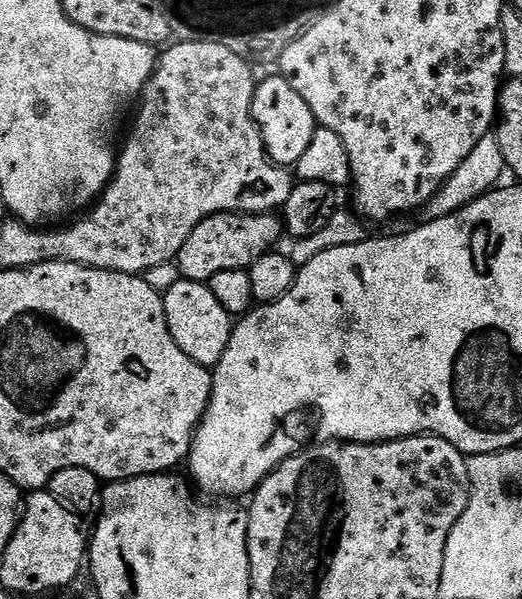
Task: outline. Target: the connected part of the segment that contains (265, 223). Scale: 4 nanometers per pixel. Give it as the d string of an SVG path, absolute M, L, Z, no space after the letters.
M217 213L204 219L184 239L176 258L179 274L187 281L209 283L216 271L249 270L256 259L271 252L284 237L284 222L274 213Z

